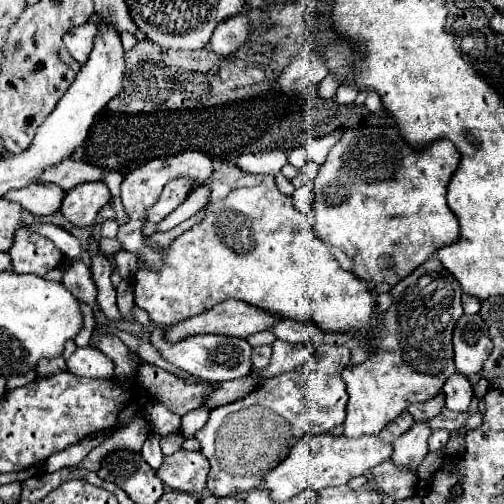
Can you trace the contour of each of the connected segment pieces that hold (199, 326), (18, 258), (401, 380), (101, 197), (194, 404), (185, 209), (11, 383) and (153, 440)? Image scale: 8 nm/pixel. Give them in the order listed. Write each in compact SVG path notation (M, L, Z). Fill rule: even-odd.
M224 300L208 312L178 322L168 328L166 334L170 342L192 334L226 334L248 338L256 332L270 330L276 322L280 322L280 318L272 318L266 310L256 310L256 306L248 306L240 300Z
M20 226L10 250L14 272L44 276L50 268L58 268L64 260L62 252L44 236Z
M436 254L422 262L412 274L390 290L392 306L378 318L370 346L356 342L352 360L342 370L342 380L350 396L344 420L344 436L378 436L380 430L398 418L410 404L434 398L444 382L456 372L452 330L464 314L462 288L458 280L444 270Z
M84 182L66 192L60 212L74 226L92 226L98 210L108 204L110 190L104 182Z
M142 362L138 366L136 380L140 386L146 388L151 398L161 402L170 411L180 416L202 406L206 396L212 392L208 382L194 384L148 362Z
M198 187L191 192L189 197L179 207L162 220L162 222L158 224L146 222L143 227L143 233L146 236L150 236L155 232L165 232L176 227L204 207L209 195L210 189L208 187Z
M28 370L28 374L16 374L12 378L8 378L8 390L14 390L14 388L20 388L28 382L32 382L36 378L36 370Z
M152 432L150 436L148 436L148 440L144 442L144 448L142 448L142 458L148 462L148 466L150 468L154 468L154 470L158 470L160 468L160 464L162 464L162 452L160 452L160 436L156 434L156 432Z

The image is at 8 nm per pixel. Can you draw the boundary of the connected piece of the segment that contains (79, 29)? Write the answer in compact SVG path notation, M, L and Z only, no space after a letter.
M86 22L84 26L74 26L72 30L68 30L64 34L64 44L70 50L70 54L74 56L74 60L78 60L80 64L84 64L90 56L90 50L94 46L94 36L96 36L96 24Z

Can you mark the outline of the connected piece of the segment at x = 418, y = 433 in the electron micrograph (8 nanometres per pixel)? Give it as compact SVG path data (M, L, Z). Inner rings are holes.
M414 422L412 430L408 430L408 434L402 434L400 438L396 438L396 442L392 442L394 446L394 454L392 460L398 466L420 466L426 452L428 452L428 436L430 436L430 426L428 422Z

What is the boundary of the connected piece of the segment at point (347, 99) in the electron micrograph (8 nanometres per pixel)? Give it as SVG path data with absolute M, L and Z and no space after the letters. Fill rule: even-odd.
M342 84L338 88L338 94L336 94L336 102L338 104L352 104L358 96L358 88L356 86L350 86L350 84Z

